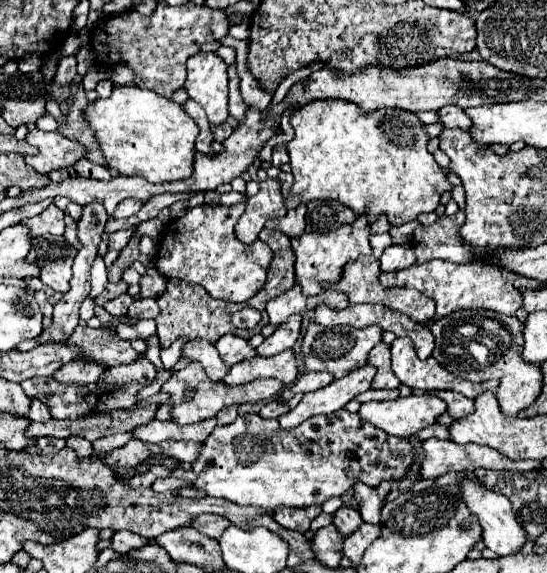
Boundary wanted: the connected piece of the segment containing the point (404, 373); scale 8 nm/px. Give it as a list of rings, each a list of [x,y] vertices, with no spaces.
[[[408,337],[394,339],[392,345],[390,345],[390,351],[392,351],[392,373],[400,379],[402,385],[408,385],[408,387],[414,387],[414,389],[428,389],[428,391],[434,391],[434,389],[450,389],[450,391],[462,393],[464,397],[470,397],[470,399],[474,399],[482,391],[496,393],[496,389],[498,389],[498,381],[496,379],[490,379],[490,381],[484,381],[484,383],[472,383],[472,381],[460,379],[460,377],[452,375],[450,371],[446,371],[434,357],[428,357],[424,361],[418,359],[418,355],[414,351],[414,345],[412,345],[412,341]]]

